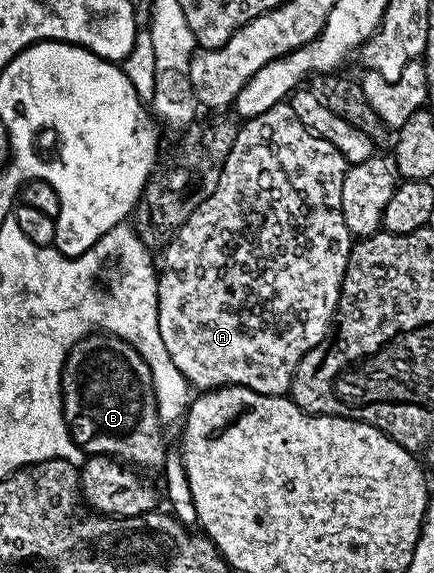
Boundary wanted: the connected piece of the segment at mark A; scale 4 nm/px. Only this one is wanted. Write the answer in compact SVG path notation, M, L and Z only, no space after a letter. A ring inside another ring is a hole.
M288 103L272 107L260 115L241 122L238 134L236 135L236 143L232 143L232 151L228 151L227 161L223 165L223 173L220 175L220 181L216 186L216 191L212 192L212 195L209 195L208 199L201 202L200 205L192 211L192 215L189 216L188 221L180 227L178 233L175 233L172 240L168 242L164 248L164 252L161 254L161 256L163 256L162 261L160 257L160 272L158 275L158 318L160 319L160 335L164 339L164 347L168 350L168 355L172 359L172 363L176 363L176 371L180 371L180 375L184 375L184 379L195 390L209 391L211 389L225 389L228 385L242 385L245 389L251 389L252 391L263 393L269 397L280 397L289 394L290 384L292 383L294 372L300 363L300 359L305 353L312 351L312 347L316 347L316 343L320 343L325 339L334 320L334 310L338 308L338 293L342 289L342 275L346 271L346 260L350 258L350 246L352 244L352 236L349 233L348 227L346 227L341 209L342 183L344 182L347 168L348 166L344 155L340 155L340 151L336 151L336 147L332 147L332 143L320 139L316 134L310 132L309 129L303 127L300 123L300 119L296 119L296 111L292 111L292 107ZM272 277L276 277L274 283L280 285L280 287L276 287L276 289L280 289L280 293L276 293L274 289L270 289L270 287L272 287L272 281L270 281ZM270 303L280 303L280 305L312 305L312 307L284 307L286 311L282 311L282 307L270 307Z

